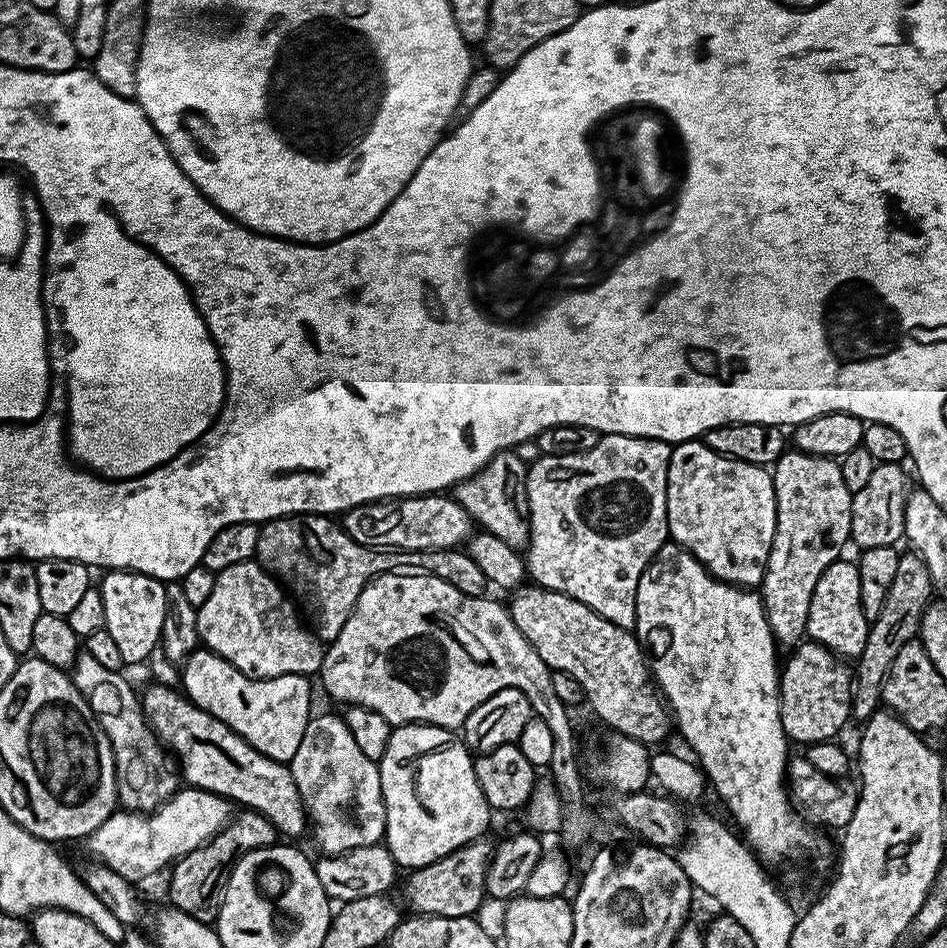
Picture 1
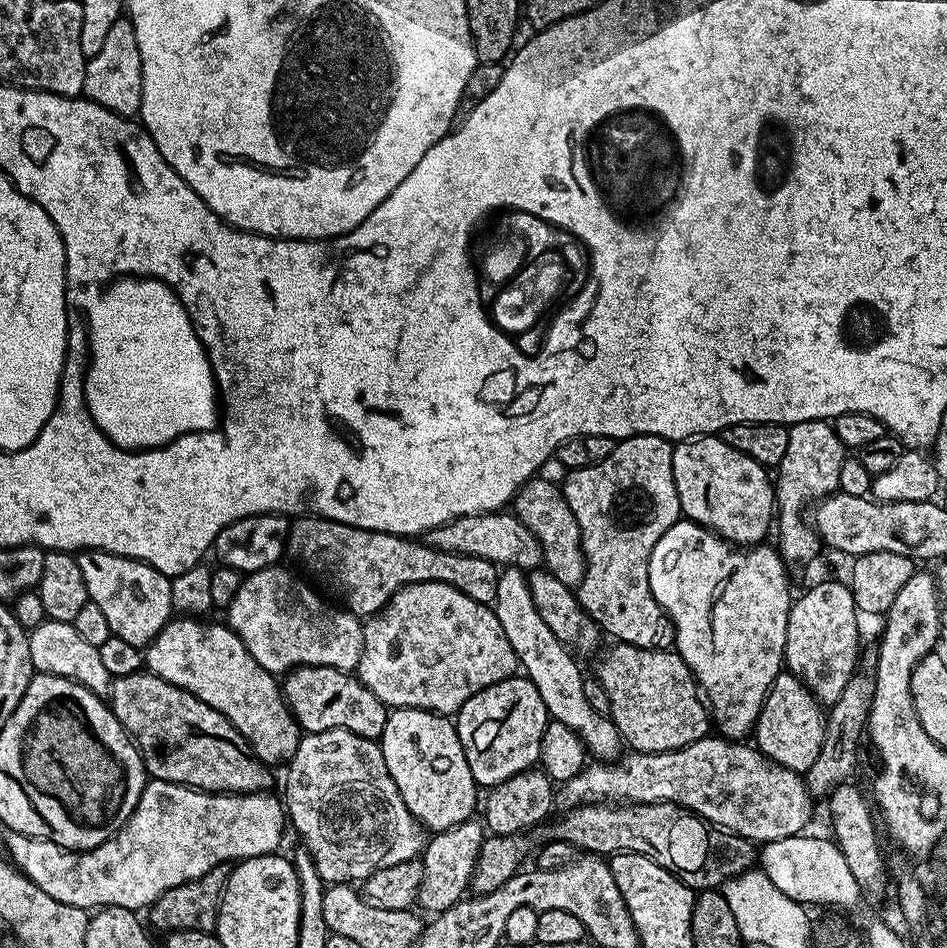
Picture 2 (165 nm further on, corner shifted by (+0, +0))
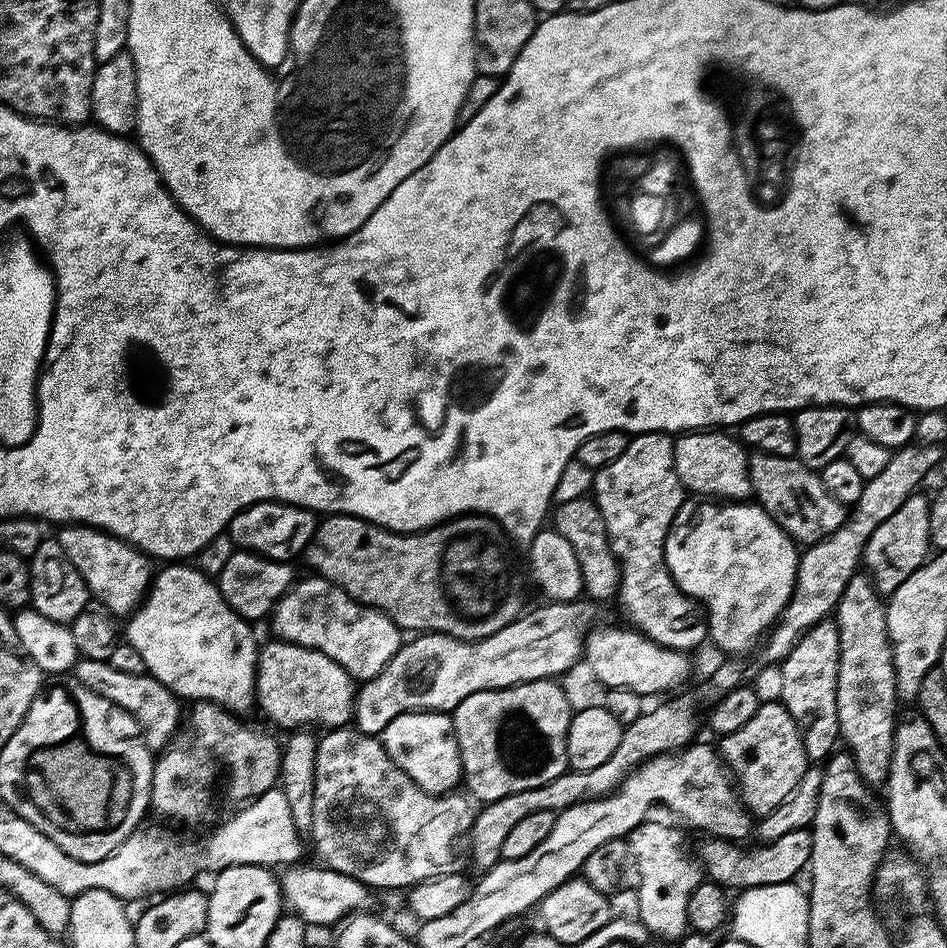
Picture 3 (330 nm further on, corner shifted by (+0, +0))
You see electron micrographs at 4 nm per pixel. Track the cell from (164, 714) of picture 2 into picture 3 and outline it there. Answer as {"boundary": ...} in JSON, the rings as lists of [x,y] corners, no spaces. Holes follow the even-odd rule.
{"boundary":[[[77,659],[74,669],[75,683],[81,684],[99,696],[105,696],[117,709],[129,712],[140,727],[139,735],[150,750],[163,750],[172,743],[182,724],[181,697],[175,696],[162,682],[147,674],[125,674],[123,670],[114,670],[107,660]]]}

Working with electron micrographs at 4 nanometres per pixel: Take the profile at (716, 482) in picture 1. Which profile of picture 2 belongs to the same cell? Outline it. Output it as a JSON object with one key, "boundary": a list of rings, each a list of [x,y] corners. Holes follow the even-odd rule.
{"boundary":[[[705,434],[677,443],[672,449],[672,465],[680,510],[687,519],[709,528],[733,546],[756,546],[763,541],[760,539],[767,534],[768,527],[771,524],[773,527],[776,507],[774,480],[769,469],[754,462],[754,458],[734,450],[734,446],[716,434]]]}

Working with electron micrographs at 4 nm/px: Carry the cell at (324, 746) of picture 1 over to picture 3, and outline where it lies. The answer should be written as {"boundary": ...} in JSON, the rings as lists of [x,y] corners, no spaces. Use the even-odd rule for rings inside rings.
{"boundary":[[[345,726],[343,728],[333,728],[325,731],[316,742],[316,757],[314,758],[314,818],[312,819],[312,830],[310,839],[316,843],[316,852],[321,856],[323,863],[334,871],[349,875],[350,878],[367,885],[372,890],[408,890],[415,884],[420,884],[427,880],[434,880],[438,876],[448,873],[455,873],[456,866],[456,843],[460,839],[467,837],[472,830],[474,819],[474,808],[469,797],[456,796],[457,794],[445,794],[435,796],[426,790],[422,790],[400,769],[388,756],[388,751],[384,749],[383,743],[377,737],[368,736],[365,732],[357,732],[355,727]]]}

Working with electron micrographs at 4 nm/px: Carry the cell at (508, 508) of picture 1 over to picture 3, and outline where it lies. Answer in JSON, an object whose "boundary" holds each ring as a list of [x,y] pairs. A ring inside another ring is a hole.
{"boundary":[[[583,496],[574,502],[559,505],[554,512],[554,527],[570,546],[574,546],[574,554],[578,554],[578,562],[584,579],[584,592],[592,602],[601,602],[617,595],[620,591],[620,563],[612,552],[606,534],[606,526],[602,522],[602,514],[598,510],[595,499]]]}

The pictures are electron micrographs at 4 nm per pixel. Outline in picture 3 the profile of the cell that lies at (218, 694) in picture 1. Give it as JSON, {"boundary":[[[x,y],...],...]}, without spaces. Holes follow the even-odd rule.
{"boundary":[[[172,562],[155,573],[148,595],[140,607],[127,617],[126,642],[138,650],[144,663],[145,673],[153,676],[175,696],[188,702],[208,700],[220,704],[229,712],[248,714],[256,702],[256,653],[258,643],[252,633],[253,625],[243,620],[222,598],[220,585],[211,576],[188,562]]]}

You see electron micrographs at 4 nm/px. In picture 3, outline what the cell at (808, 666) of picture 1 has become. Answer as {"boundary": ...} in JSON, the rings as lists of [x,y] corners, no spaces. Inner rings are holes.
{"boundary":[[[772,698],[769,704],[768,701],[761,703],[754,718],[750,718],[750,722],[746,722],[746,726],[742,726],[742,730],[731,732],[719,742],[721,744],[718,744],[718,751],[738,789],[740,803],[756,818],[769,816],[774,809],[782,806],[782,802],[786,802],[786,798],[790,798],[790,794],[798,786],[798,782],[802,782],[802,774],[806,774],[806,770],[810,766],[802,742],[802,734],[794,722],[794,718],[790,718],[790,710],[786,710],[786,706],[776,698]]]}

